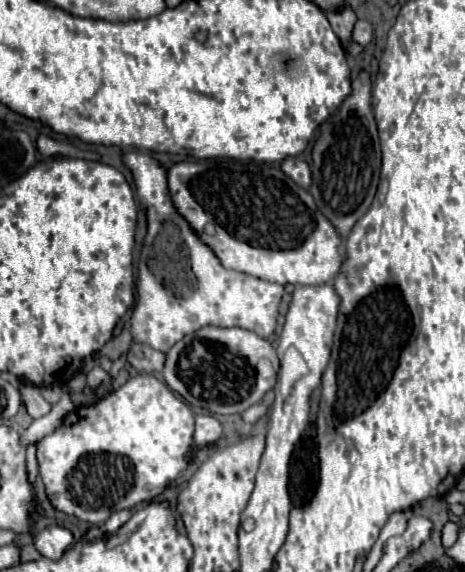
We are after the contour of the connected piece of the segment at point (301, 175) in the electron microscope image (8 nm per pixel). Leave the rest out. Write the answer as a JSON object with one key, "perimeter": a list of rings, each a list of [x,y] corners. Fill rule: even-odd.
{"perimeter":[[[297,156],[297,158],[285,158],[285,162],[281,162],[281,170],[293,178],[293,182],[297,182],[301,188],[309,188],[311,184],[311,170],[307,166],[307,162]]]}

